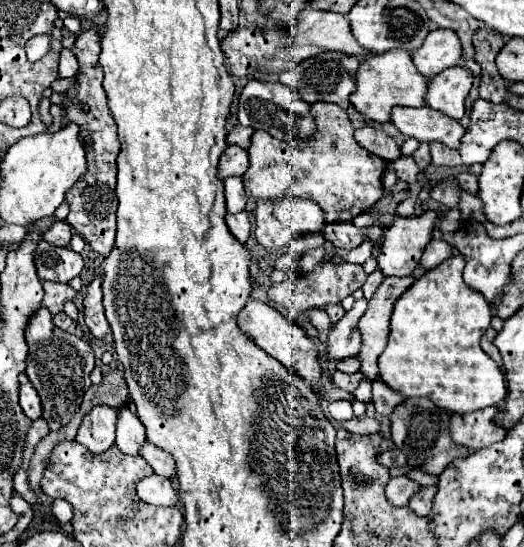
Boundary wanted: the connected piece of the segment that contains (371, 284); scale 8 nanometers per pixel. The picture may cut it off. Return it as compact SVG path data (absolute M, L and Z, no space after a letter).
M376 268L376 270L368 276L368 280L364 282L364 286L362 286L362 290L364 290L364 298L370 298L370 296L376 292L376 288L380 286L382 280L384 280L384 274L382 274L380 268Z

